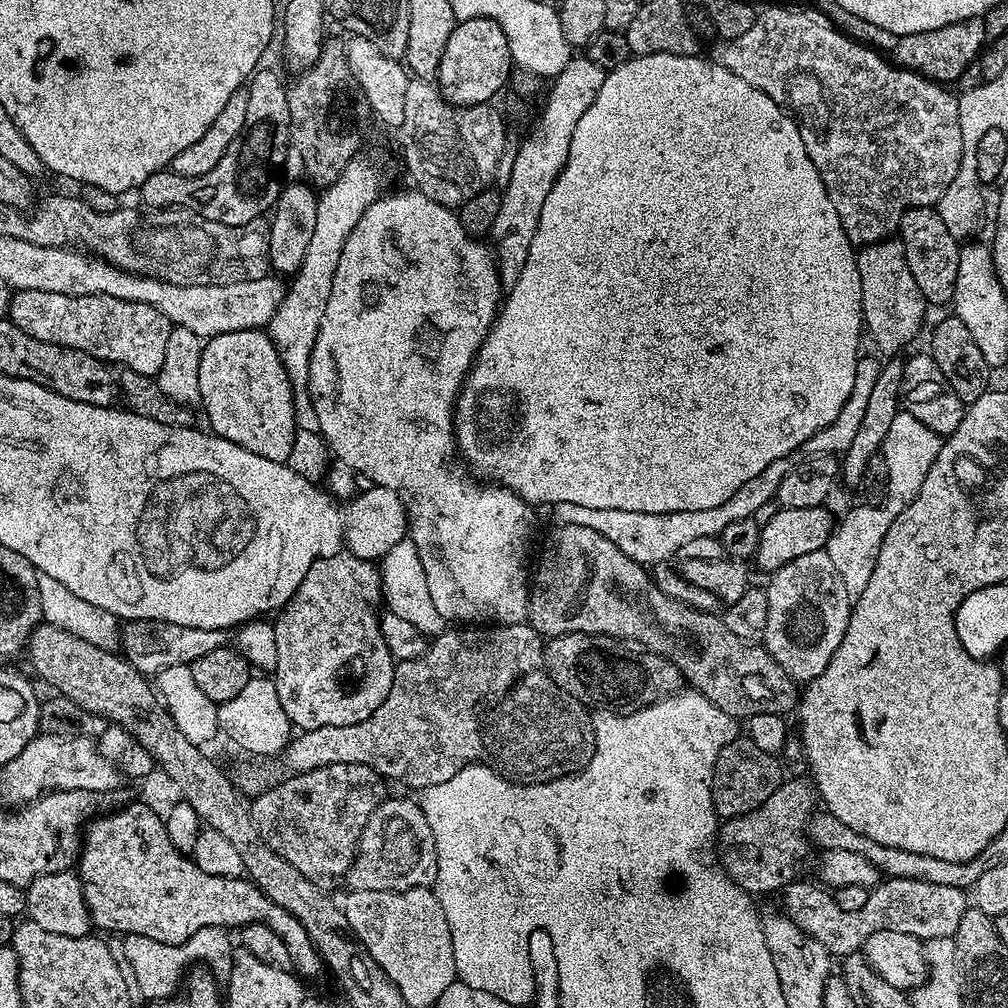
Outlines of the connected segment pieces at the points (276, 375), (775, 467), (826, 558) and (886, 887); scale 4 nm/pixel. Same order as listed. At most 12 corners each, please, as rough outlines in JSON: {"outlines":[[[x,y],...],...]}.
{"outlines":[[[267,331],[211,337],[198,362],[215,435],[291,461],[297,401]],[[778,458],[714,510],[642,514],[558,502],[557,525],[588,526],[645,566],[719,536],[775,500]],[[826,550],[771,573],[764,649],[818,678],[853,597]],[[884,878],[842,910],[817,883],[782,889],[783,915],[836,958],[878,930],[955,937],[965,889]]]}

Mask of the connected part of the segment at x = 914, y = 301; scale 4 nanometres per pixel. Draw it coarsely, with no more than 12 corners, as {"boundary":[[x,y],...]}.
{"boundary":[[899,238],[856,257],[865,331],[885,357],[918,334],[928,303]]}

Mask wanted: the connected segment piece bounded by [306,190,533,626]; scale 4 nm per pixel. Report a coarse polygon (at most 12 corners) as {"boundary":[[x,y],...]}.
{"boundary":[[415,190],[350,230],[306,393],[438,614],[528,619],[533,509],[456,468],[502,307]]}

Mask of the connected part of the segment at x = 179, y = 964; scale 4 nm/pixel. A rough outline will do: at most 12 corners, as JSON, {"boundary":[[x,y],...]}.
{"boundary":[[203,928],[167,944],[124,936],[122,960],[145,1001],[181,991],[184,971],[205,960],[227,981],[234,943]]}

